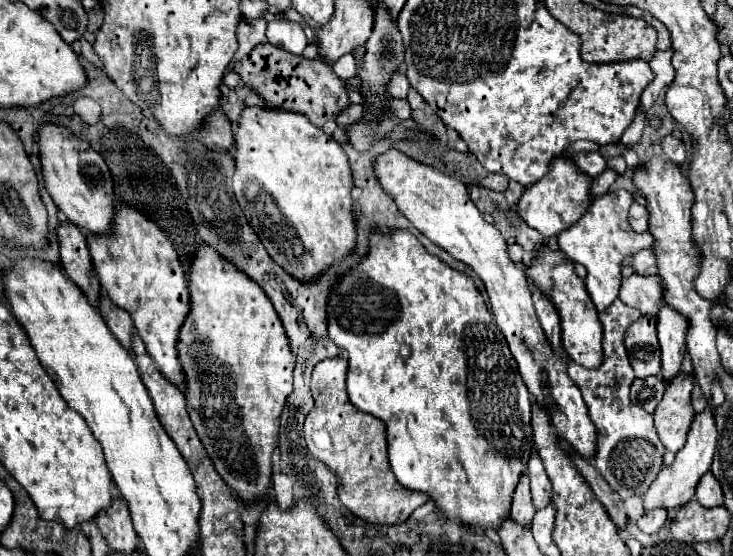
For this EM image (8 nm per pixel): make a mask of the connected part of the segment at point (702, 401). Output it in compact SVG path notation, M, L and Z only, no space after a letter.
M695 383L692 391L691 402L696 413L702 412L708 404L704 394L700 389L700 386L697 383Z

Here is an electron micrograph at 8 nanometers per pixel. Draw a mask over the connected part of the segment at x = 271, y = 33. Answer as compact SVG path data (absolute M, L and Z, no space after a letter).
M290 20L268 22L266 38L272 46L284 48L290 54L302 54L304 48L308 46L306 36L304 36L304 28L296 22L290 22Z

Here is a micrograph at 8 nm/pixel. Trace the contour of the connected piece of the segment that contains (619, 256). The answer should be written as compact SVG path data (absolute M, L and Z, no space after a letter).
M624 190L616 192L606 192L598 198L592 198L592 204L588 206L588 212L572 224L572 228L566 228L558 236L558 248L574 262L580 262L586 266L586 290L596 304L598 310L608 308L616 298L622 282L620 274L620 262L636 252L638 248L646 248L644 242L652 242L652 236L648 238L646 234L636 234L628 226L628 208L632 204L632 196Z

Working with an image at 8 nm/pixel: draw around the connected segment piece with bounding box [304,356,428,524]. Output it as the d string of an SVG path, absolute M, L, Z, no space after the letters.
M344 356L322 360L312 372L310 390L314 408L304 422L306 446L314 458L322 460L338 476L340 502L356 516L372 524L398 524L404 522L418 506L428 502L424 492L406 490L390 470L386 424L380 418L354 408L346 394L346 368Z

